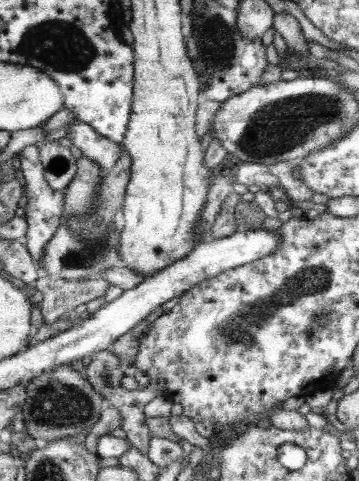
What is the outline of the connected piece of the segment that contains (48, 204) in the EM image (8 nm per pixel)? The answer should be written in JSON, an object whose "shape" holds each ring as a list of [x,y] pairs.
{"shape":[[[36,145],[28,146],[19,153],[18,168],[22,170],[22,178],[26,181],[27,205],[24,208],[24,219],[28,228],[24,236],[24,244],[34,260],[40,262],[45,255],[45,247],[61,226],[62,214],[65,214],[65,192],[54,189],[46,180],[44,164],[41,160],[40,149]]]}

